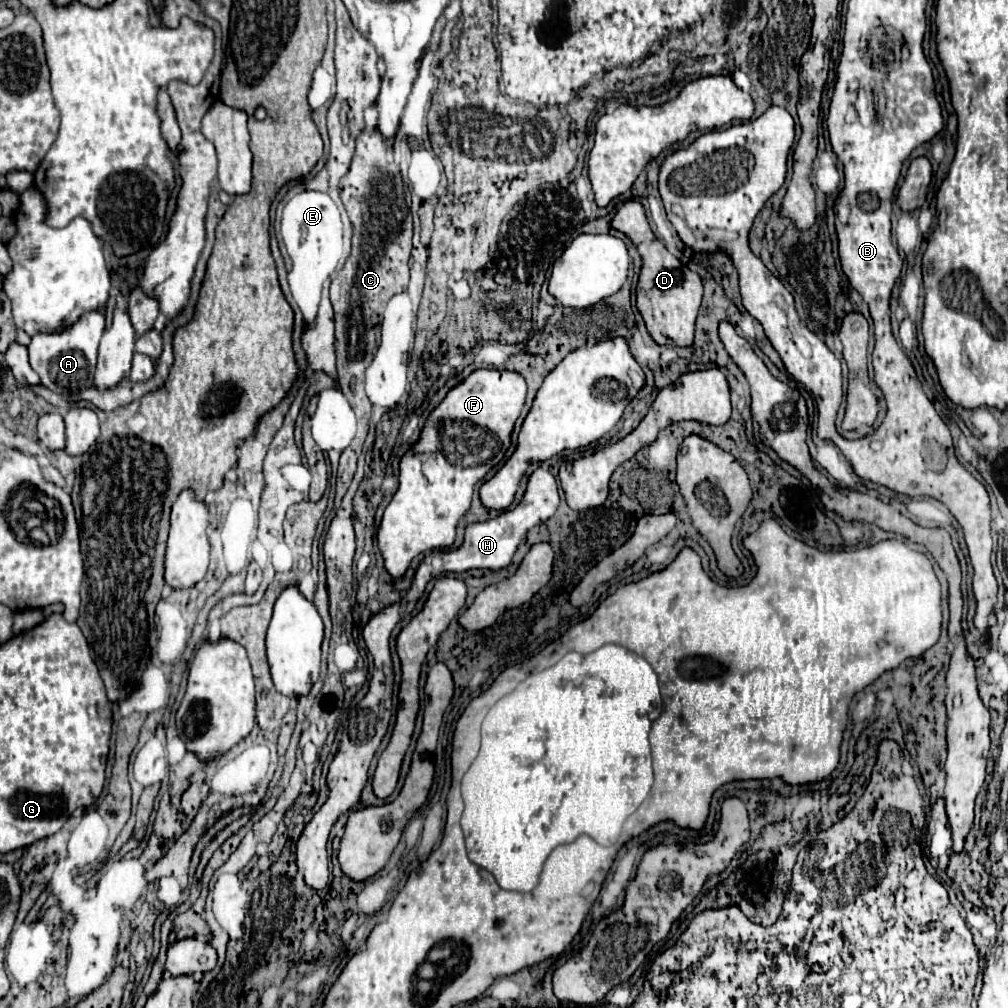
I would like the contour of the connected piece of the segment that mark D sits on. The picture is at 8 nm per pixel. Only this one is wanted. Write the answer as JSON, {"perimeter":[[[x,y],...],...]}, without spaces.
{"perimeter":[[[626,201],[616,213],[612,227],[626,233],[632,243],[638,247],[638,253],[644,259],[644,267],[640,271],[638,287],[636,287],[636,303],[648,327],[648,333],[658,345],[678,345],[690,347],[694,343],[694,327],[696,315],[702,301],[702,279],[698,273],[690,271],[684,263],[680,263],[664,245],[658,241],[648,225],[646,209],[638,201]]]}

